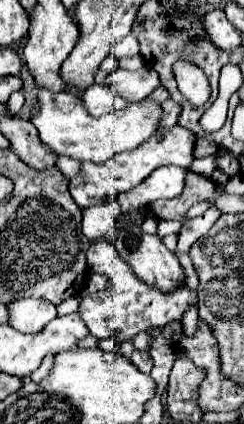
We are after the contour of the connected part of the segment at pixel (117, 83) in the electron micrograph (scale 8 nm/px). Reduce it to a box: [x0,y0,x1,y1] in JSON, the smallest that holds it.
[105,67,159,103]

